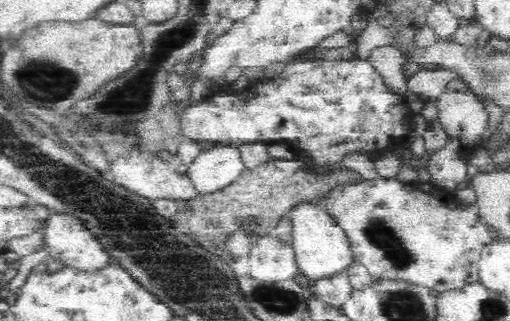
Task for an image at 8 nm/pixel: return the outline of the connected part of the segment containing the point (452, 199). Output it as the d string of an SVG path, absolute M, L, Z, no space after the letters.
M379 178L334 186L325 195L321 205L347 233L355 261L362 263L375 280L397 279L435 288L439 293L453 291L480 281L480 253L494 241L494 233L482 222L477 204L461 201L456 198L455 192L439 187L423 187L400 183L395 178Z

